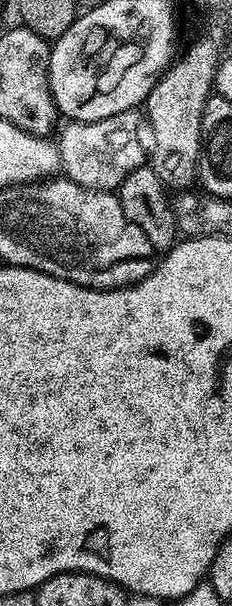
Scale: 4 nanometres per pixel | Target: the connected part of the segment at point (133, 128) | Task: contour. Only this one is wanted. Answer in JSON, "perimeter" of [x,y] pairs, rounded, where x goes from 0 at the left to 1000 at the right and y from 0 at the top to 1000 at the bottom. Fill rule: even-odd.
{"perimeter":[[[578,180],[496,186],[496,193],[444,193],[388,203],[276,205],[246,249],[263,254],[263,282],[276,294],[366,307],[375,312],[500,317],[526,299],[582,277],[612,274],[634,262],[634,249],[608,244],[591,221],[616,216],[616,190]]]}

